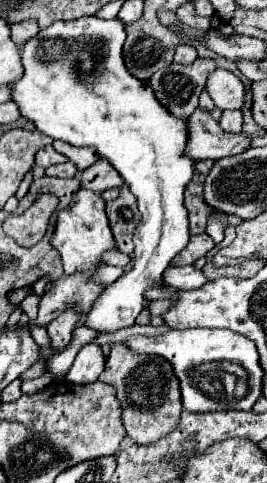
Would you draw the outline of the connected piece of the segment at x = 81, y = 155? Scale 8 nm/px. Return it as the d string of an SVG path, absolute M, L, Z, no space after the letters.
M60 140L54 142L54 148L68 156L68 160L72 160L72 164L76 164L76 168L82 172L84 168L92 166L92 162L98 162L100 160L100 154L96 154L96 150L92 148L76 148L76 146L70 146L70 144L64 144Z

